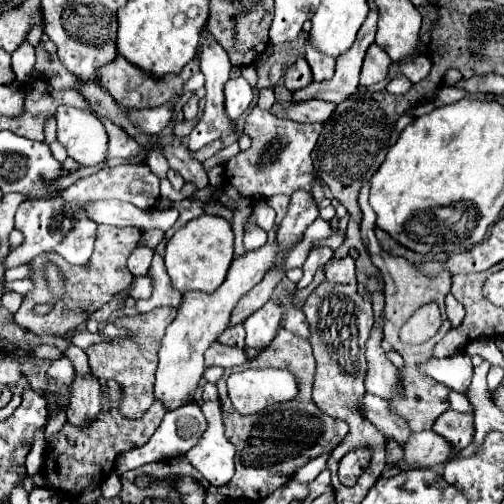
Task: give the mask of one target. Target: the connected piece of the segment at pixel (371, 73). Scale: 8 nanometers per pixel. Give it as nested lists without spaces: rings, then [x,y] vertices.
[[[377,44],[369,46],[363,68],[361,68],[359,84],[377,84],[385,80],[389,74],[389,66],[391,66],[391,60],[385,54],[385,50],[381,50]]]

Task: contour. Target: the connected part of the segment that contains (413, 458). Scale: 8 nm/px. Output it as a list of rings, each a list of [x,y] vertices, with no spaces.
[[[433,430],[415,432],[403,444],[403,462],[409,468],[433,468],[449,460],[449,444]]]

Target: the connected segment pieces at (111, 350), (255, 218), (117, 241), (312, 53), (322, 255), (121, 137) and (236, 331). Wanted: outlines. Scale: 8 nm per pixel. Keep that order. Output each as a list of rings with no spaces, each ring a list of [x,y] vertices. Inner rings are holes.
[[[157,308],[147,314],[137,316],[121,316],[117,322],[123,328],[129,328],[133,332],[131,338],[117,338],[111,344],[93,344],[89,346],[87,358],[89,368],[95,378],[103,380],[115,380],[123,392],[123,398],[119,400],[119,412],[125,418],[141,418],[149,406],[153,404],[153,382],[155,382],[155,370],[157,370],[157,352],[161,338],[165,336],[165,328],[175,320],[177,310],[175,308]]]
[[[255,202],[253,212],[247,218],[247,222],[257,222],[259,228],[269,232],[273,228],[273,222],[275,222],[275,210],[267,202]]]
[[[99,226],[97,228],[97,240],[95,240],[95,250],[93,256],[89,258],[87,266],[75,266],[65,260],[61,260],[57,254],[51,256],[55,264],[65,274],[65,296],[55,304],[55,308],[47,316],[39,316],[31,308],[31,294],[23,296],[21,308],[15,312],[15,324],[19,328],[25,328],[37,336],[65,336],[79,326],[87,322],[87,318],[99,310],[103,304],[107,304],[115,294],[121,294],[129,288],[131,284],[131,272],[127,270],[127,258],[135,250],[137,242],[141,238],[141,230],[137,228],[115,228],[115,226]]]
[[[307,42],[305,60],[307,60],[309,66],[311,66],[313,82],[327,82],[327,80],[333,76],[335,60],[333,60],[333,58],[325,58],[323,54],[317,54],[317,50],[313,50],[313,46],[309,46],[309,42]]]
[[[327,246],[313,248],[311,254],[309,254],[309,258],[307,258],[307,262],[305,262],[305,266],[303,266],[303,278],[297,282],[297,290],[309,286],[311,280],[313,280],[315,270],[317,270],[321,264],[325,264],[329,258],[333,258],[333,250],[331,250],[331,248],[327,248]]]
[[[101,118],[107,134],[109,134],[109,158],[133,158],[141,152],[141,146],[137,142],[133,142],[133,138],[129,138],[129,134],[125,134],[125,130],[121,130],[119,126],[113,126],[113,122]]]
[[[243,324],[229,326],[217,340],[219,340],[221,344],[227,344],[227,346],[245,348],[245,328],[243,328]]]

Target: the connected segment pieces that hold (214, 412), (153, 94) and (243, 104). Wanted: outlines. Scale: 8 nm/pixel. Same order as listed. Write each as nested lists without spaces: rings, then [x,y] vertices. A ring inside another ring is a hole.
[[[203,402],[201,412],[207,418],[207,430],[201,440],[185,452],[185,458],[195,470],[199,470],[211,486],[227,484],[235,474],[235,450],[233,444],[223,434],[223,420],[219,402]]]
[[[115,58],[113,62],[109,62],[109,64],[105,64],[105,66],[101,66],[99,70],[97,70],[97,82],[101,84],[101,86],[105,86],[107,88],[107,92],[111,94],[111,98],[119,104],[119,106],[123,106],[123,108],[153,108],[153,106],[157,106],[157,104],[161,104],[161,102],[167,102],[169,98],[173,98],[175,94],[179,94],[181,92],[181,84],[191,76],[191,74],[195,74],[195,72],[199,72],[199,60],[195,58],[191,64],[187,64],[185,68],[183,68],[183,72],[181,74],[177,74],[177,76],[167,76],[167,78],[163,78],[163,80],[155,80],[155,78],[149,78],[147,74],[141,74],[141,70],[137,70],[135,66],[129,66],[129,62],[125,62],[125,58]]]
[[[233,78],[225,84],[225,114],[231,120],[237,120],[243,112],[249,110],[253,100],[253,90],[245,78]]]

